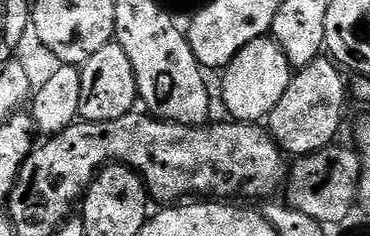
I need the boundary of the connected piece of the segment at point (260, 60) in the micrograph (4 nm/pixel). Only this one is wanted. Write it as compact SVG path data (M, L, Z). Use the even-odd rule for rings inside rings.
M272 36L251 39L251 43L247 43L247 47L243 47L220 74L221 101L229 112L226 114L235 121L264 122L275 103L283 99L283 91L287 91L294 72L287 55L283 55L279 43Z

